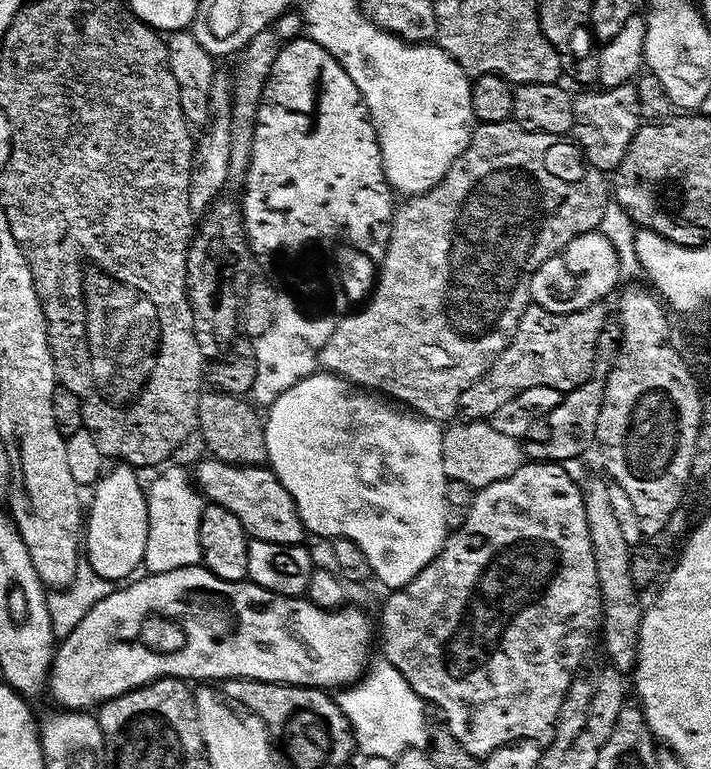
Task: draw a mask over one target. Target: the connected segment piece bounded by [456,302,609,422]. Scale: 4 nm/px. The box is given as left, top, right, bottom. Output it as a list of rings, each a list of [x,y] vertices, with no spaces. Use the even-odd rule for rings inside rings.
[[[539,302],[529,303],[506,350],[494,358],[478,382],[470,382],[462,390],[462,398],[456,403],[459,415],[468,422],[488,422],[494,410],[510,402],[514,394],[522,394],[522,390],[550,386],[563,394],[583,386],[592,377],[598,338],[609,323],[604,307],[598,303],[586,306],[581,312],[551,312]]]

